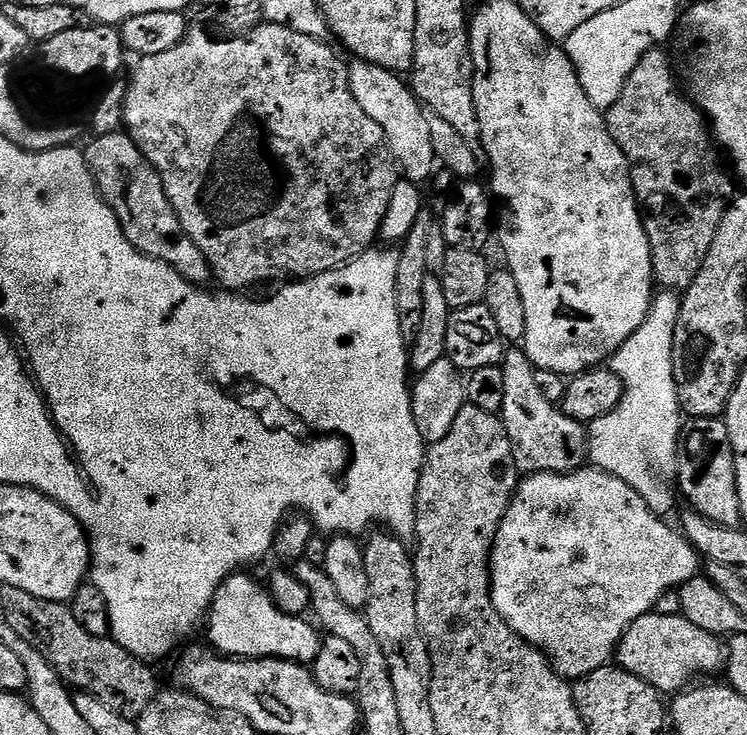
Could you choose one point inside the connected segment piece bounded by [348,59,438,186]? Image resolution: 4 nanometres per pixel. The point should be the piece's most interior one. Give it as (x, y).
(387, 96)

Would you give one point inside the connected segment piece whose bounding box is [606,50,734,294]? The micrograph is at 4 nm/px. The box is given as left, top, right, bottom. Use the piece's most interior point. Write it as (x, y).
(683, 190)

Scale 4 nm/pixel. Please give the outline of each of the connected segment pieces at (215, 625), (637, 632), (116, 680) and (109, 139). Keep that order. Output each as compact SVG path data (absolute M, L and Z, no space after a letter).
M237 574L231 576L228 580L224 582L222 587L220 587L215 594L215 598L212 600L212 605L209 608L209 615L206 622L206 632L208 628L208 636L212 642L211 647L219 652L221 655L230 656L239 659L264 659L266 657L274 657L276 659L292 660L296 663L310 664L313 660L316 660L318 650L320 649L321 635L319 631L303 617L290 616L282 614L280 610L273 604L272 596L269 595L267 589L260 583L260 585L252 578L244 576L248 574Z
M653 610L626 630L616 648L614 660L619 667L645 680L661 694L679 694L695 681L692 679L699 672L708 678L711 672L719 668L721 671L726 664L726 648L717 637L706 630L698 630L698 626L685 616L667 616Z
M5 587L4 616L7 627L13 628L26 642L35 644L41 654L58 670L69 689L86 696L96 696L106 702L110 710L129 718L139 718L156 700L156 676L145 661L139 660L130 650L118 646L108 636L95 636L78 626L71 607L58 600L34 598L26 590Z
M127 131L96 136L83 149L84 160L96 183L96 191L110 206L122 226L122 234L142 254L178 270L182 278L197 286L207 285L213 279L212 267L206 262L206 254L190 242L190 234L182 230L170 198L166 198L164 183L156 168L138 150L138 146L128 137Z

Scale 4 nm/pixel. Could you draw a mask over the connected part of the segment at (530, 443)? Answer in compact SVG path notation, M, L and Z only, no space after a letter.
M509 347L499 367L502 370L505 392L502 410L498 415L503 420L506 434L512 443L517 469L521 473L531 474L533 472L577 472L579 468L585 467L589 463L587 427L567 416L563 407L546 402L545 396L538 391L536 368L524 353L523 347Z

